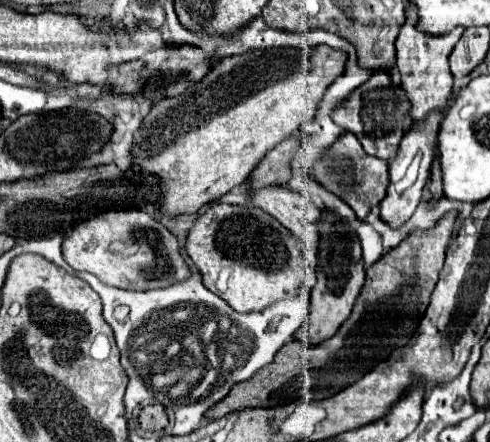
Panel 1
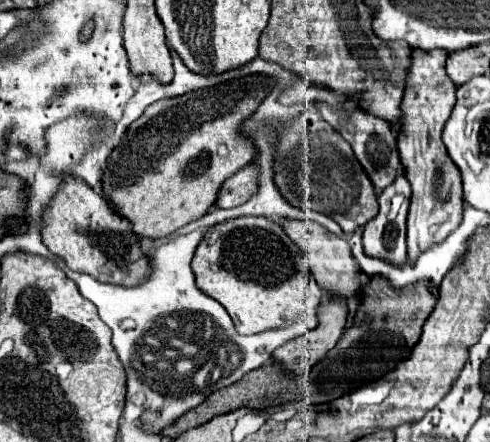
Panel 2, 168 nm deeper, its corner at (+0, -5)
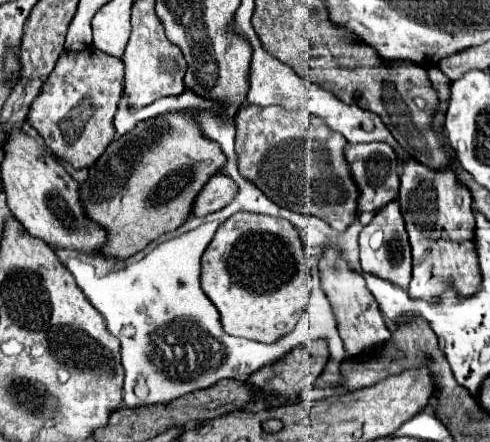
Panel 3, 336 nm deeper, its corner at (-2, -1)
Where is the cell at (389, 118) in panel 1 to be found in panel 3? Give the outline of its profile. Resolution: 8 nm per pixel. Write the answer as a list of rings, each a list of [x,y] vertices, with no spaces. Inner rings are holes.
[[[348,143],[344,147],[344,159],[350,163],[352,179],[356,179],[356,187],[360,191],[360,201],[358,201],[358,215],[362,213],[376,213],[380,207],[388,205],[392,199],[398,197],[398,157],[396,153],[386,145],[386,143]]]

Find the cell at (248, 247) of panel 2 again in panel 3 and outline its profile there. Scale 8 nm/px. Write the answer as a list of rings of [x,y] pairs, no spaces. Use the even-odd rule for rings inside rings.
[[[236,213],[232,219],[222,223],[204,251],[202,257],[202,291],[214,303],[220,313],[222,329],[234,337],[248,337],[254,341],[276,343],[282,335],[290,333],[306,303],[312,289],[312,277],[308,275],[304,243],[296,227],[284,219],[256,215],[256,213]]]

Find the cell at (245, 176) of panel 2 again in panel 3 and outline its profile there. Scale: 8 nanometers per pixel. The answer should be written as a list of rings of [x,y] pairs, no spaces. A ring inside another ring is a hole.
[[[214,175],[212,179],[208,179],[206,187],[202,187],[200,197],[194,199],[192,203],[192,215],[196,217],[204,217],[208,213],[220,211],[222,207],[226,207],[234,197],[236,197],[236,183],[224,175]]]

